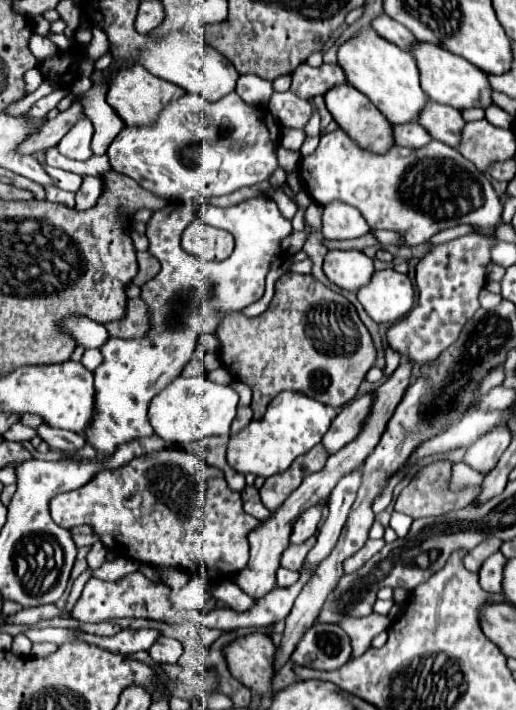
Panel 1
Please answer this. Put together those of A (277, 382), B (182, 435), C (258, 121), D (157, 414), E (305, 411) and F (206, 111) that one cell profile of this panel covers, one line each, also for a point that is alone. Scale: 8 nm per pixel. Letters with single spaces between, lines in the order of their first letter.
A
B D
C F
E

